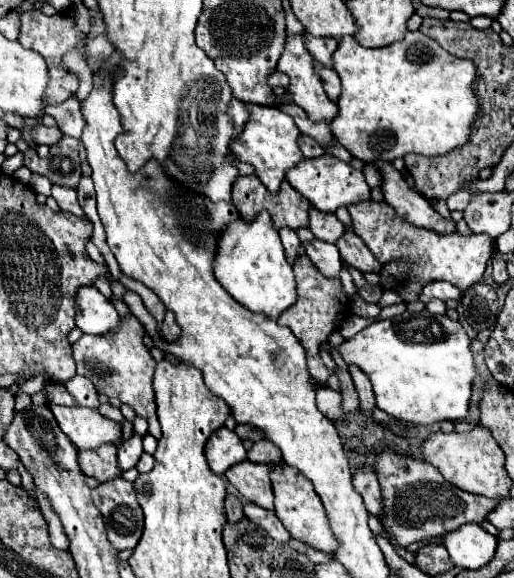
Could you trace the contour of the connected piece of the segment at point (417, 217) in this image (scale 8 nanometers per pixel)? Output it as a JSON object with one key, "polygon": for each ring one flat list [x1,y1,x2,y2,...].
{"polygon":[[376,161,374,163,378,167,378,171,384,177,384,185,382,185,382,193,384,193,384,201,394,207,394,211,406,219,408,223,416,225,416,227,424,227,436,233,454,233,456,231,456,221,454,219,444,219,440,217,428,203,428,199,424,199,420,193,412,191,406,181,402,179,402,175,386,161]]}

